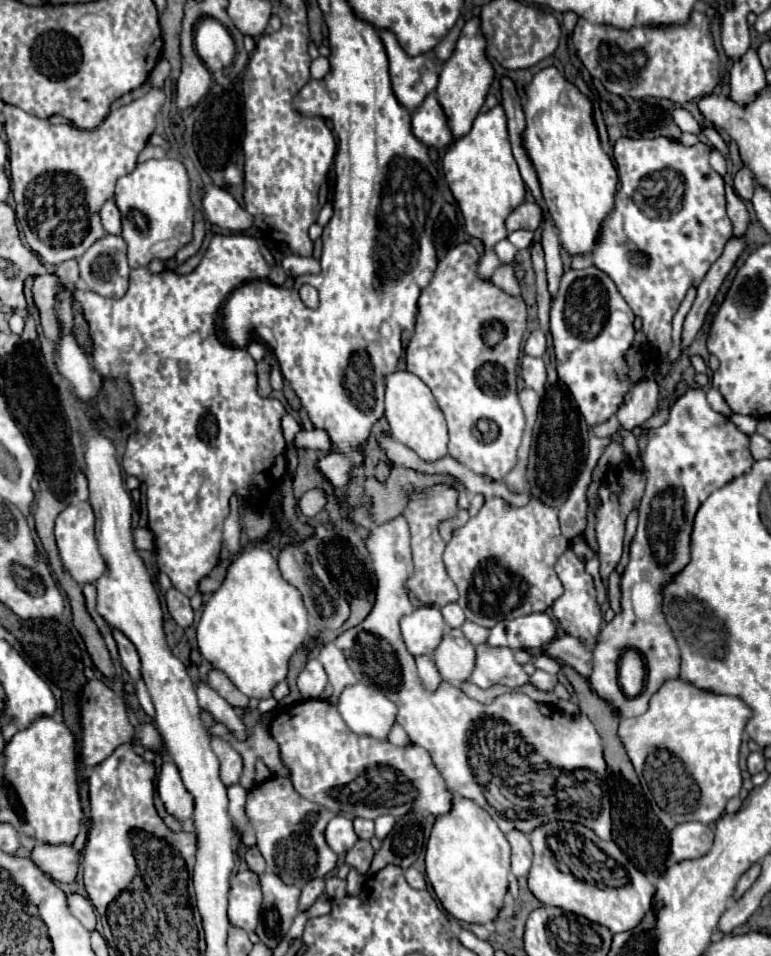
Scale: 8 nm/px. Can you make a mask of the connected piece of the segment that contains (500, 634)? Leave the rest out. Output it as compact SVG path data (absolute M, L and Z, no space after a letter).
M528 614L514 620L498 622L490 628L490 646L508 646L512 650L518 648L544 648L550 640L554 640L556 628L548 614Z

